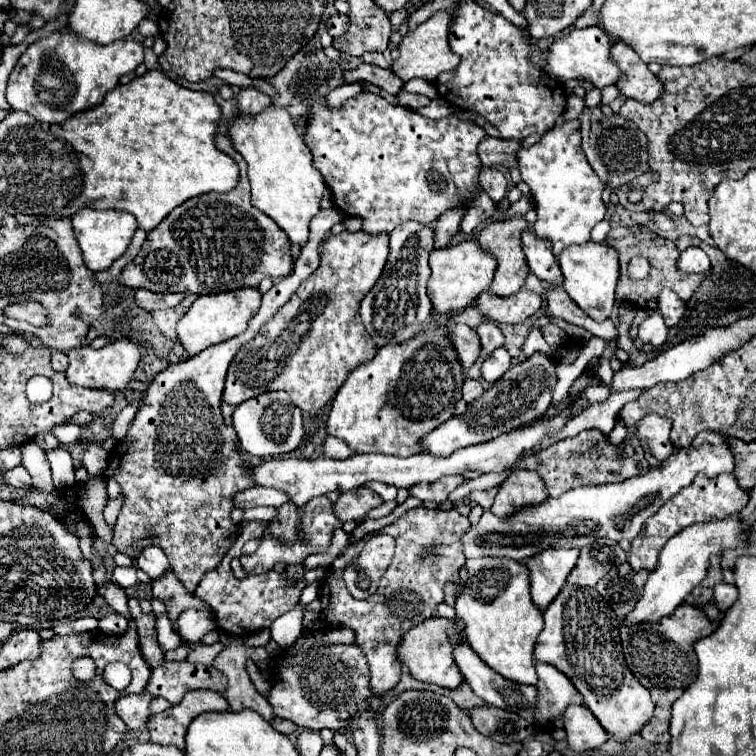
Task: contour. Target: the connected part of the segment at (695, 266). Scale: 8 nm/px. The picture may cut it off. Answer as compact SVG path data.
M689 246L679 260L679 268L687 272L703 272L703 270L709 270L709 266L711 266L709 256L699 246Z

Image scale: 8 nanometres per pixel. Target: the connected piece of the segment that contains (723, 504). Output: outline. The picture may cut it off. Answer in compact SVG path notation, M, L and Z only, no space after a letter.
M697 474L695 480L683 488L679 494L675 494L665 506L659 508L643 526L641 534L631 542L629 550L629 564L633 570L655 570L659 550L665 546L669 538L673 538L679 530L699 524L699 522L709 522L709 520L723 520L735 512L739 512L745 504L749 502L749 492L741 490L733 478L733 474L719 474L719 476L707 476L707 474Z

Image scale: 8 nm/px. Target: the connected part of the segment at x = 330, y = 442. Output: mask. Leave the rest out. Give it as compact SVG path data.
M329 436L325 440L323 452L325 452L325 456L331 456L331 458L349 458L351 454L355 454L355 450L351 450L343 440L339 440L335 436Z

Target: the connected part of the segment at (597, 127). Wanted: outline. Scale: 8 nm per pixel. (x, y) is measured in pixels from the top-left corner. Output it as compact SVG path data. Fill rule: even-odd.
M589 106L583 108L583 112L579 116L579 122L581 122L581 136L583 136L583 142L581 142L583 154L587 156L595 174L607 186L617 190L617 186L627 184L627 182L639 178L641 174L649 172L649 166L647 166L647 158L649 158L647 138L633 122L623 120L619 114L609 118L599 108L589 108Z

